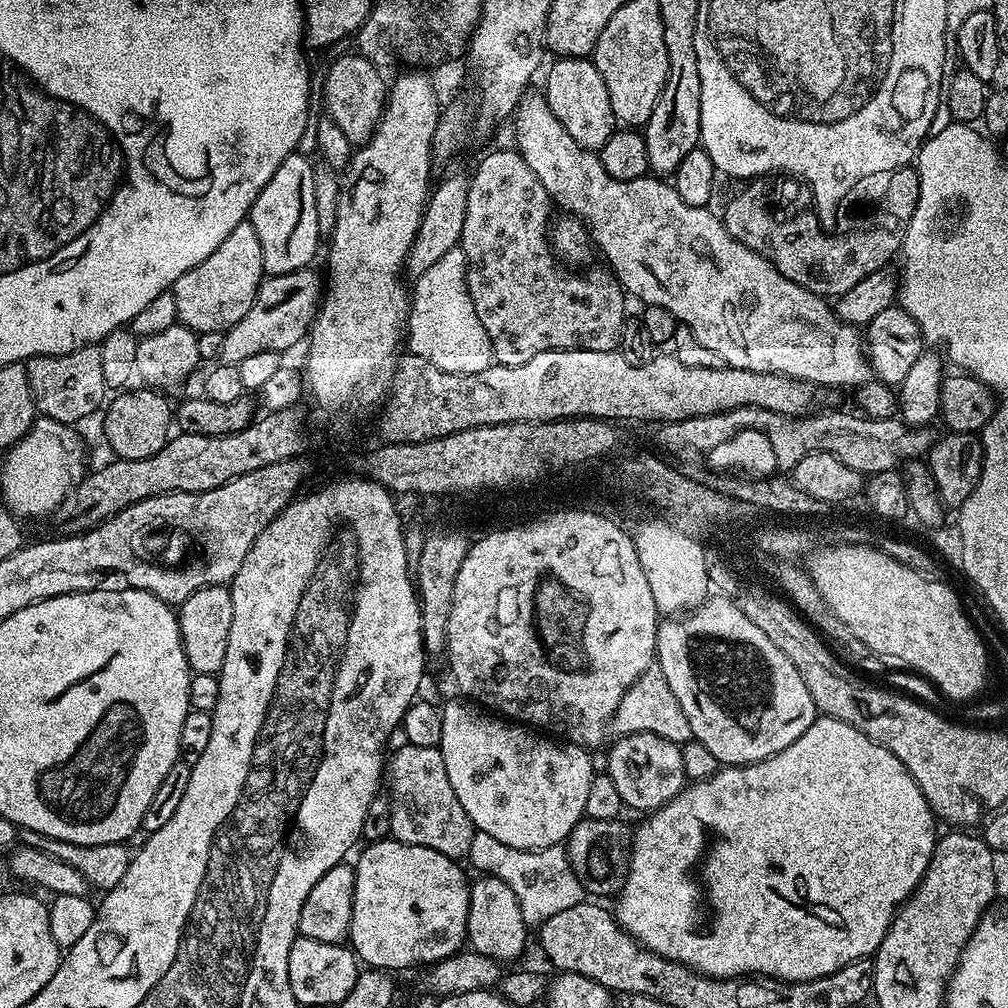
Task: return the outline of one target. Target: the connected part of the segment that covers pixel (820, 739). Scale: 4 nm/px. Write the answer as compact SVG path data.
M826 715L817 718L806 730L806 734L802 734L802 738L798 738L798 742L790 742L790 746L786 746L786 750L778 750L778 754L753 764L721 767L710 779L689 783L668 804L663 804L661 808L657 808L655 812L641 820L644 821L638 826L635 825L632 833L630 855L627 857L627 876L614 900L616 901L616 908L614 907L616 923L624 931L630 933L643 948L649 948L650 951L662 958L685 964L687 968L693 968L696 972L701 972L703 976L714 976L718 980L771 978L773 980L786 980L789 984L793 984L803 980L822 978L826 974L834 974L834 970L842 970L842 966L846 966L855 960L875 957L882 938L886 938L886 930L892 925L892 917L896 915L900 905L912 895L912 891L920 885L921 878L926 874L938 839L938 831L936 832L937 817L933 816L932 807L928 805L928 799L924 797L918 782L914 782L914 778L906 770L906 766L902 766L902 762L898 762L898 758L894 758L894 754L890 754L890 750L886 750L881 744L859 732L854 726L850 726L833 716Z

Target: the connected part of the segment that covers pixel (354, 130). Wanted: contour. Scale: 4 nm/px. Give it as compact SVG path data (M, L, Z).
M358 54L340 56L328 68L328 77L324 80L324 104L326 115L338 124L339 129L353 146L365 144L374 134L388 103L389 85L384 84L384 76L373 61Z

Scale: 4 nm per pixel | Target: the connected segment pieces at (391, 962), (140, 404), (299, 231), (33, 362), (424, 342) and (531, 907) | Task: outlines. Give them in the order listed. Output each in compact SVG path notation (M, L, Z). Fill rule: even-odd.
M385 838L371 841L368 849L360 856L360 861L355 861L356 881L354 882L354 914L350 922L348 940L350 947L357 957L367 967L383 968L385 970L397 970L396 968L412 968L415 964L431 966L437 960L445 960L450 954L461 951L465 947L468 938L468 911L470 910L470 880L464 877L464 872L457 861L451 860L446 854L438 854L438 850L426 846L410 846L401 840Z
M147 386L121 391L107 401L103 409L104 436L121 460L138 460L156 455L168 444L174 432L174 404L163 391Z
M301 154L287 156L274 170L274 178L262 186L258 198L252 204L250 222L258 230L258 242L262 242L262 262L268 276L290 274L299 268L307 268L316 256L316 247L322 244L318 230L317 207L314 206L313 162Z
M99 347L79 348L61 356L34 356L27 361L30 390L40 416L48 416L65 425L79 425L79 420L101 411L106 400L102 378L102 354Z
M460 247L450 250L443 258L438 258L426 274L415 277L416 289L410 292L408 309L408 327L406 329L406 348L411 355L430 362L438 370L450 374L478 374L494 363L490 338L482 322L478 322L478 314L474 314L474 302L468 289L468 263L464 251Z
M476 831L466 860L477 868L477 873L502 878L502 882L514 890L514 898L518 898L518 906L522 906L524 923L529 926L538 926L546 922L546 918L554 918L554 914L561 910L578 906L586 896L565 849L560 846L518 850L514 846L506 846L506 842L498 842L498 838L490 838L490 834Z

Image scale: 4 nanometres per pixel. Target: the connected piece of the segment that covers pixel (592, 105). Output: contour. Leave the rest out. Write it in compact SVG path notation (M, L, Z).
M566 56L555 61L557 64L548 72L548 81L542 88L543 95L548 98L548 105L562 122L566 134L574 138L589 150L598 150L612 137L618 121L614 118L614 110L610 110L610 94L606 94L606 82L602 82L602 74L598 74L596 65L591 59L578 56Z

